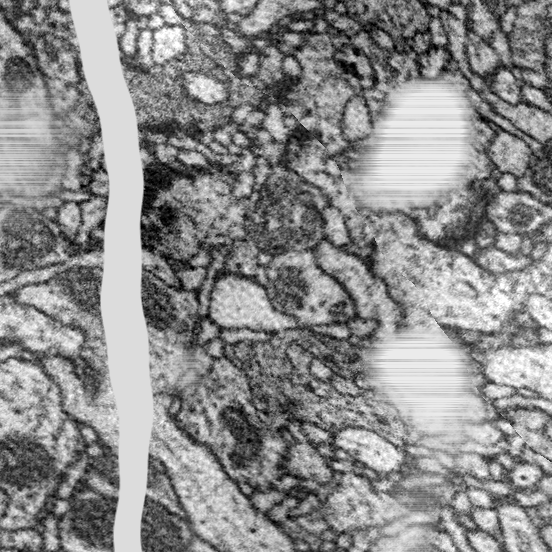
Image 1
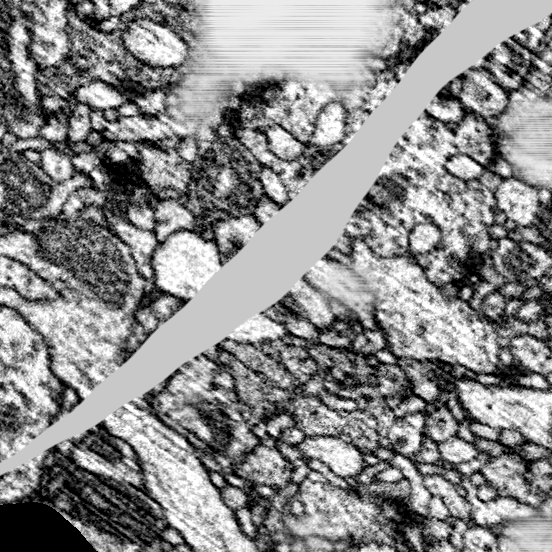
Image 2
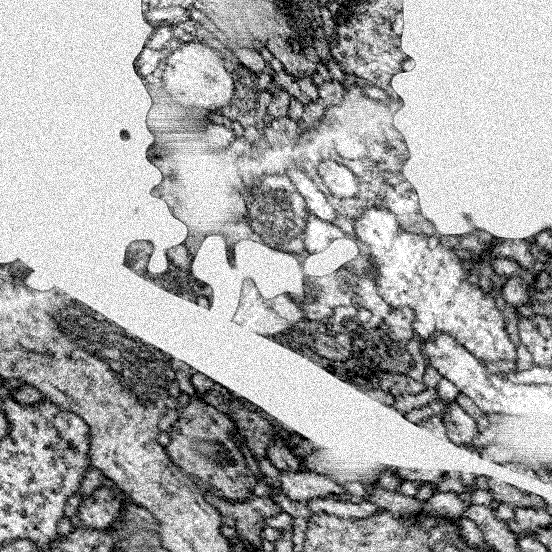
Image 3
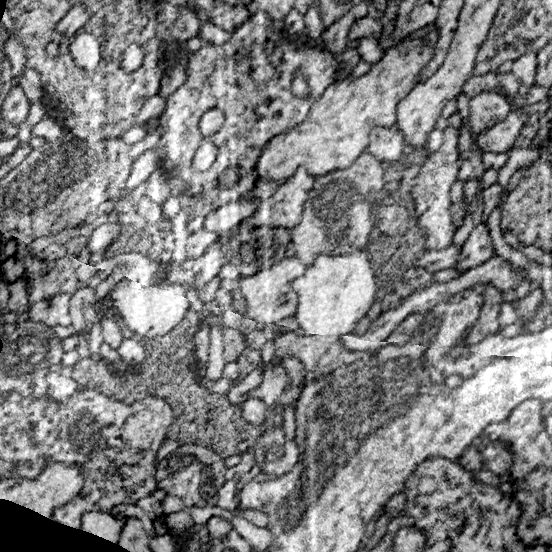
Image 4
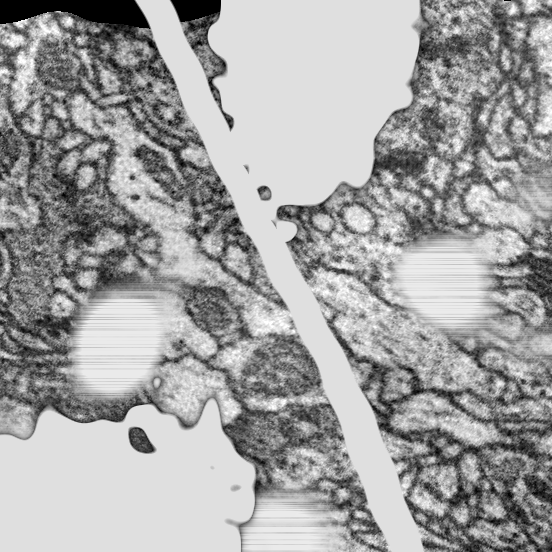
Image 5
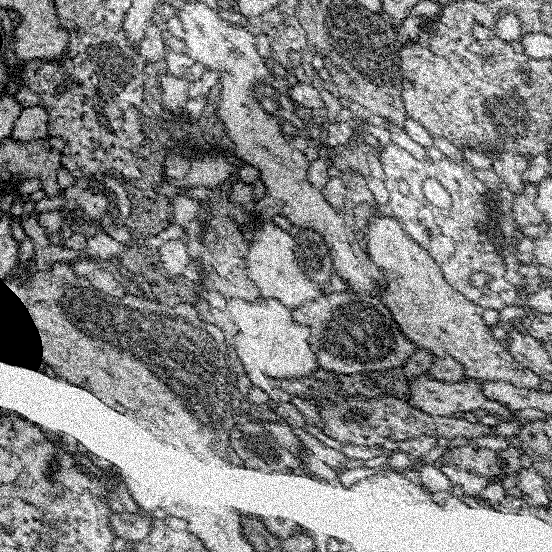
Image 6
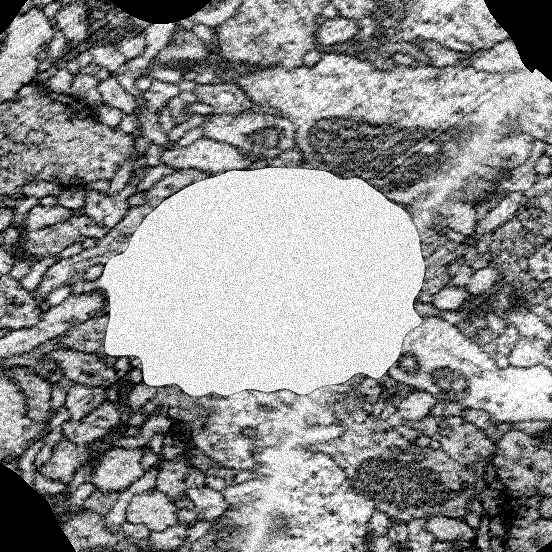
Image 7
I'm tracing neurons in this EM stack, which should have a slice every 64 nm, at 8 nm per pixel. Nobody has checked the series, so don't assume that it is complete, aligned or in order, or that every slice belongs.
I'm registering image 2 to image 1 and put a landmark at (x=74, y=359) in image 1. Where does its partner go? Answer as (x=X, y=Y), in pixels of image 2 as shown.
(x=59, y=315)

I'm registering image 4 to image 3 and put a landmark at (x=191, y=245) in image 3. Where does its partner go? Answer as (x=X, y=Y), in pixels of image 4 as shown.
(x=311, y=353)

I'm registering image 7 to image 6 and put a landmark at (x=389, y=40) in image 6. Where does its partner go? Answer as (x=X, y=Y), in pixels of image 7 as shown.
(x=388, y=506)

